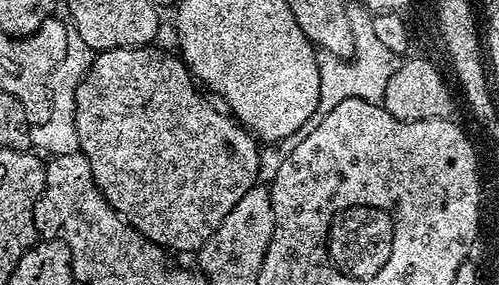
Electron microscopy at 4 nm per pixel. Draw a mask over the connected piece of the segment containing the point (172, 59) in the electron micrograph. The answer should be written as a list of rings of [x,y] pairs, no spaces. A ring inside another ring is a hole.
[[[127,46],[117,50],[106,50],[95,55],[94,63],[87,70],[81,82],[78,84],[76,94],[76,122],[78,123],[78,147],[86,155],[88,162],[92,164],[92,172],[96,186],[104,194],[104,198],[110,201],[116,212],[122,215],[127,224],[131,224],[140,234],[144,234],[154,244],[159,244],[163,250],[174,252],[197,253],[206,242],[214,229],[224,222],[229,211],[236,206],[240,198],[252,190],[259,183],[260,178],[254,171],[262,164],[262,156],[257,152],[259,141],[253,132],[249,131],[242,124],[238,123],[233,116],[217,112],[209,104],[207,93],[201,87],[192,85],[190,69],[182,61],[181,55],[170,52],[146,52],[150,50],[135,50]]]

